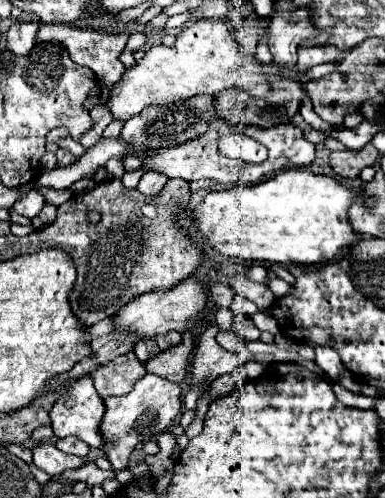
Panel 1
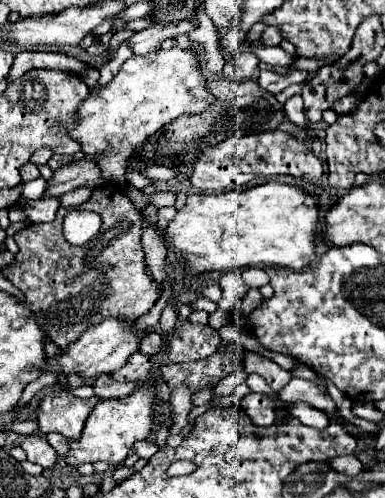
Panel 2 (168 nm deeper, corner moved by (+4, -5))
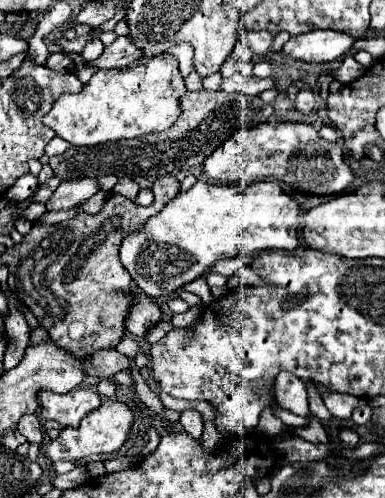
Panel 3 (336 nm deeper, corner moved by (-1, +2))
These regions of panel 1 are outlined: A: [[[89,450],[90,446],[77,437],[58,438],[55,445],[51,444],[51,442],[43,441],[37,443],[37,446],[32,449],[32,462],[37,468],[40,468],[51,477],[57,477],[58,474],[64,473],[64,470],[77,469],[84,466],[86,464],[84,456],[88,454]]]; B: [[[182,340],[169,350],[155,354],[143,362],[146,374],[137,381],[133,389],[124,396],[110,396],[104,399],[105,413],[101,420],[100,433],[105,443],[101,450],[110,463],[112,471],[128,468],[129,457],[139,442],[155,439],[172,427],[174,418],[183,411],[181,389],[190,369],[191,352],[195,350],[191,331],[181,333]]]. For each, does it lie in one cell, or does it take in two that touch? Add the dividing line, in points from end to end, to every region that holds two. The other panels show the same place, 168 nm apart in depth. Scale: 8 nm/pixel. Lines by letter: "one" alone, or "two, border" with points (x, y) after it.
A: two, border (53, 445), (66, 453), (83, 457)
B: two, border (146, 373), (150, 372), (160, 375), (181, 385)

